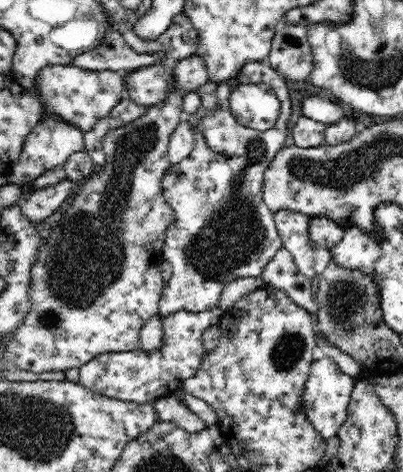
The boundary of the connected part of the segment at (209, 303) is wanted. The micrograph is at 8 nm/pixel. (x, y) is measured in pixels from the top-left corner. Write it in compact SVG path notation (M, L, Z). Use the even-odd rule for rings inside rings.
M250 61L242 66L240 76L243 83L266 84L279 99L279 116L273 128L256 131L238 123L230 109L229 83L218 83L218 105L214 111L207 113L194 126L195 148L191 154L179 163L172 163L161 181L162 195L173 210L173 223L168 226L164 238L163 258L172 267L172 276L163 287L159 302L158 314L161 317L179 311L205 312L219 306L218 300L223 287L239 278L262 277L265 266L282 249L274 213L263 200L263 178L266 168L274 156L285 148L285 136L289 132L291 116L291 96L287 91L282 75L273 67Z

